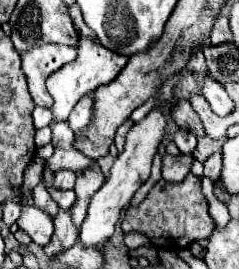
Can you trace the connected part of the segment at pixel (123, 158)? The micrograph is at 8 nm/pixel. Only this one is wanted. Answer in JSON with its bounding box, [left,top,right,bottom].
[81,108,167,246]

